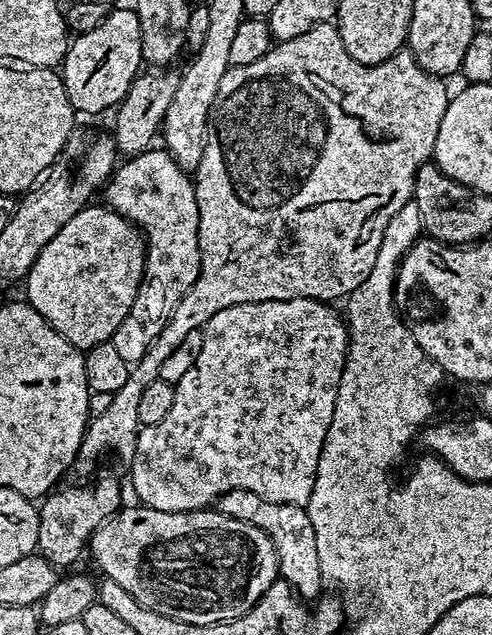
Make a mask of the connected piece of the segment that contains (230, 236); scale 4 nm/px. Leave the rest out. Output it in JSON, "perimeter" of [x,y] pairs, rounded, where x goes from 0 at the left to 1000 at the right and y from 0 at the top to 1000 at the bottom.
{"perimeter":[[[661,36],[657,39],[640,39],[630,49],[622,49],[614,55],[606,55],[606,61],[589,61],[587,65],[571,65],[555,69],[541,87],[533,87],[533,93],[520,94],[518,99],[506,102],[476,102],[465,106],[459,118],[451,118],[451,131],[443,131],[443,150],[435,150],[435,162],[427,169],[427,181],[423,183],[423,211],[415,220],[415,236],[411,238],[411,250],[402,257],[402,263],[394,269],[394,290],[398,293],[398,312],[402,313],[402,389],[407,391],[407,431],[402,439],[394,439],[394,452],[386,452],[386,458],[378,458],[378,465],[370,471],[370,477],[362,477],[362,483],[354,483],[354,496],[346,496],[346,502],[337,509],[337,515],[329,515],[329,521],[321,528],[321,534],[313,534],[313,540],[305,546],[297,546],[297,559],[289,559],[289,565],[280,565],[280,572],[266,576],[256,605],[230,620],[224,641],[217,643],[207,654],[185,658],[177,676],[171,679],[171,690],[163,699],[163,709],[154,713],[150,728],[150,745],[157,745],[157,753],[171,754],[181,748],[197,743],[203,724],[217,713],[238,713],[252,724],[252,729],[266,728],[272,710],[276,709],[276,688],[285,683],[287,668],[280,660],[280,635],[289,630],[289,616],[297,616],[297,609],[305,609],[305,603],[325,598],[325,586],[329,584],[329,572],[337,572],[337,564],[346,559],[346,553],[354,553],[354,546],[362,546],[362,540],[370,540],[370,534],[378,534],[378,528],[386,528],[386,521],[396,518],[413,518],[415,512],[435,496],[443,496],[443,490],[459,490],[459,483],[476,483],[492,477],[516,477],[518,474],[587,474],[589,471],[606,471],[608,468],[628,468],[640,474],[661,477],[683,477],[683,472],[705,469],[707,463],[717,461],[728,452],[728,446],[736,446],[736,439],[744,439],[744,433],[752,433],[752,425],[760,422],[760,408],[768,402],[768,383],[776,383],[776,364],[785,357],[785,351],[793,351],[793,339],[801,339],[825,318],[837,315],[837,302],[841,301],[841,288],[846,287],[846,271],[850,263],[858,263],[872,249],[878,247],[882,238],[882,225],[890,219],[890,200],[898,200],[898,181],[907,181],[907,169],[915,157],[915,145],[900,126],[892,121],[882,121],[864,113],[862,109],[850,106],[837,82],[825,74],[815,77],[795,90],[791,96],[778,96],[766,102],[738,102],[728,99],[703,80],[703,74],[695,68],[695,55],[683,47],[681,38]]]}

